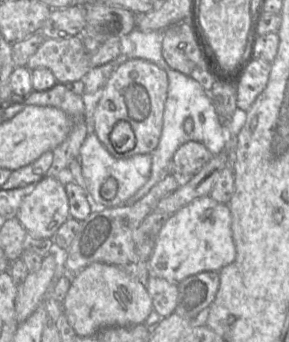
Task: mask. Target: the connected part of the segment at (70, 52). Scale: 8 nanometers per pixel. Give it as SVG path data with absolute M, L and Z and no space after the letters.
M79 35L62 39L47 38L28 59L26 67L31 71L47 68L62 84L81 80L92 68L90 53Z

